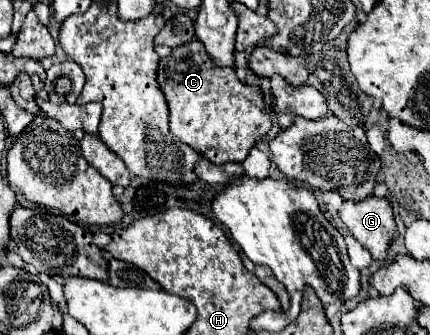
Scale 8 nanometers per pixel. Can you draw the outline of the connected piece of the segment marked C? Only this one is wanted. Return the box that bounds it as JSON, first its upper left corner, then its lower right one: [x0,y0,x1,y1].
[157,41,271,163]

